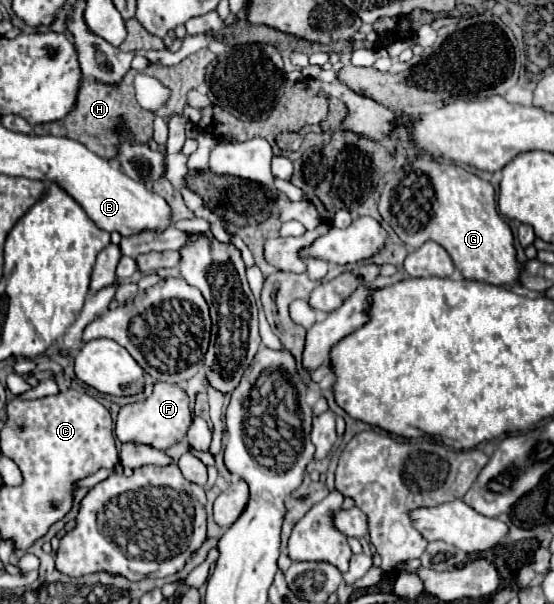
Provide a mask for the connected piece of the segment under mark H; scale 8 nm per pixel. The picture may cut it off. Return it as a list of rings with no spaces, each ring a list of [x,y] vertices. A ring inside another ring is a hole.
[[[129,71],[119,83],[109,85],[109,83],[97,83],[83,79],[79,97],[75,103],[75,109],[59,121],[59,135],[67,135],[69,139],[75,139],[89,147],[93,153],[105,159],[115,159],[121,143],[121,135],[117,133],[117,125],[123,125],[123,131],[133,135],[135,143],[149,143],[153,137],[153,117],[155,113],[143,111],[135,99],[133,93],[133,77],[137,71]]]

